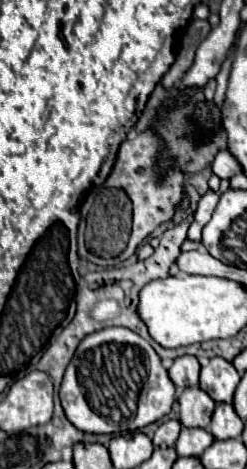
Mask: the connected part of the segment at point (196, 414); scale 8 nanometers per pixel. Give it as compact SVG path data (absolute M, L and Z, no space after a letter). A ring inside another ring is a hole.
M190 387L184 389L184 393L178 399L180 403L180 423L188 429L192 427L210 427L210 417L214 413L216 403L200 389L200 387Z

